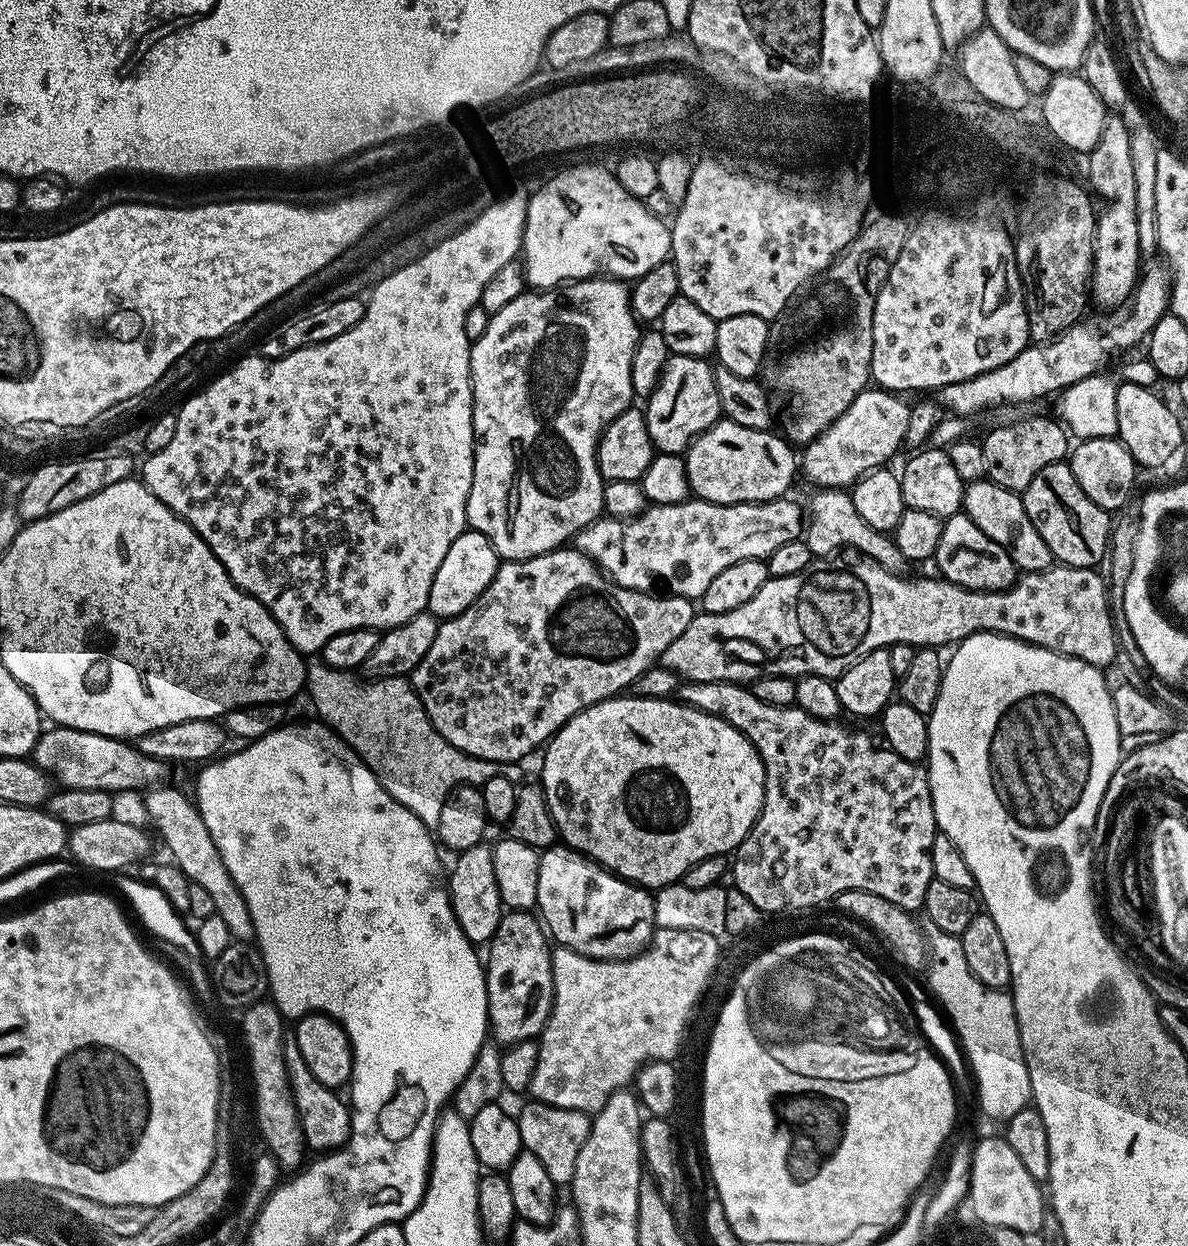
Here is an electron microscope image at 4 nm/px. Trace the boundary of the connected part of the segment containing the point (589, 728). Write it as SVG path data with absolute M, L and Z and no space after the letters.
M631 694L611 696L610 699L598 702L567 720L552 735L543 752L544 761L540 764L538 783L544 789L544 801L559 839L576 852L601 864L608 871L615 872L623 880L631 880L632 883L649 890L659 890L665 884L677 883L686 874L686 870L702 862L702 858L722 856L739 848L740 843L747 838L748 831L754 826L764 801L764 767L756 747L738 729L730 726L722 718L706 714L688 704L681 704L675 698L659 700Z

